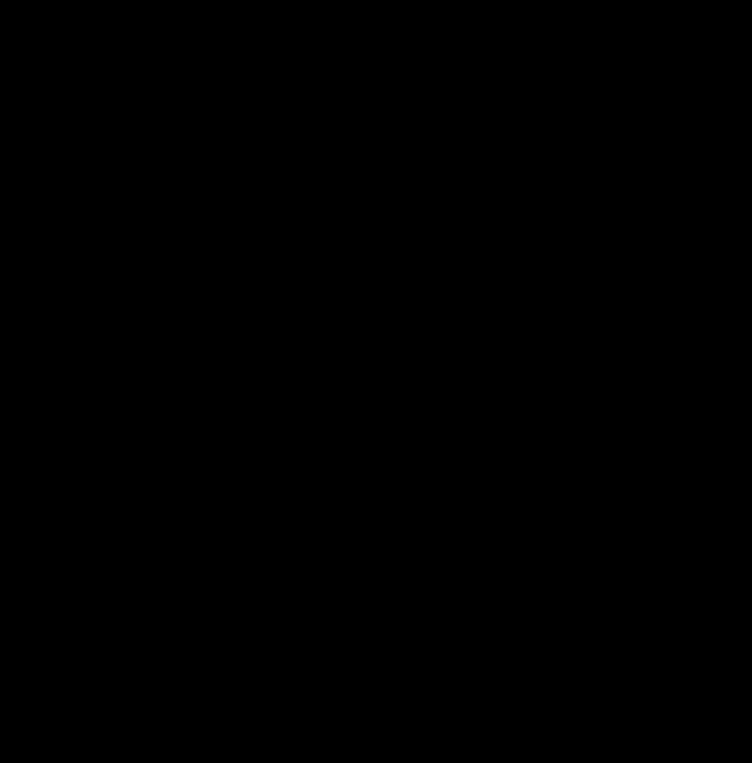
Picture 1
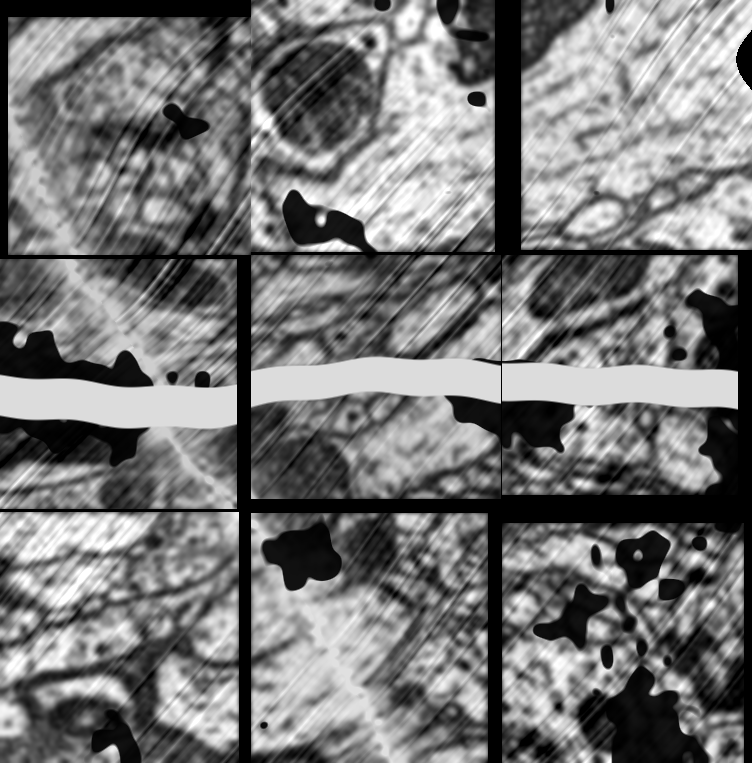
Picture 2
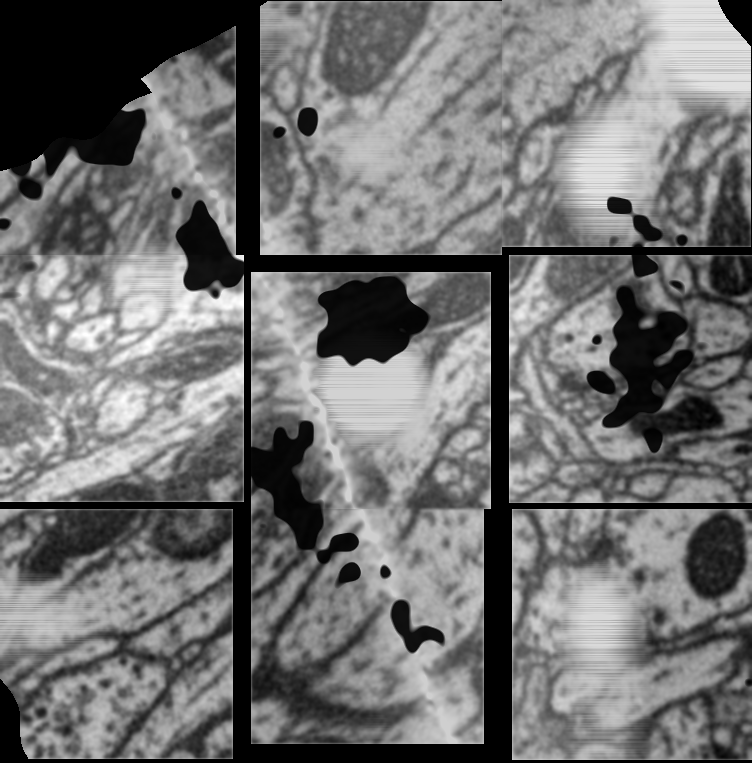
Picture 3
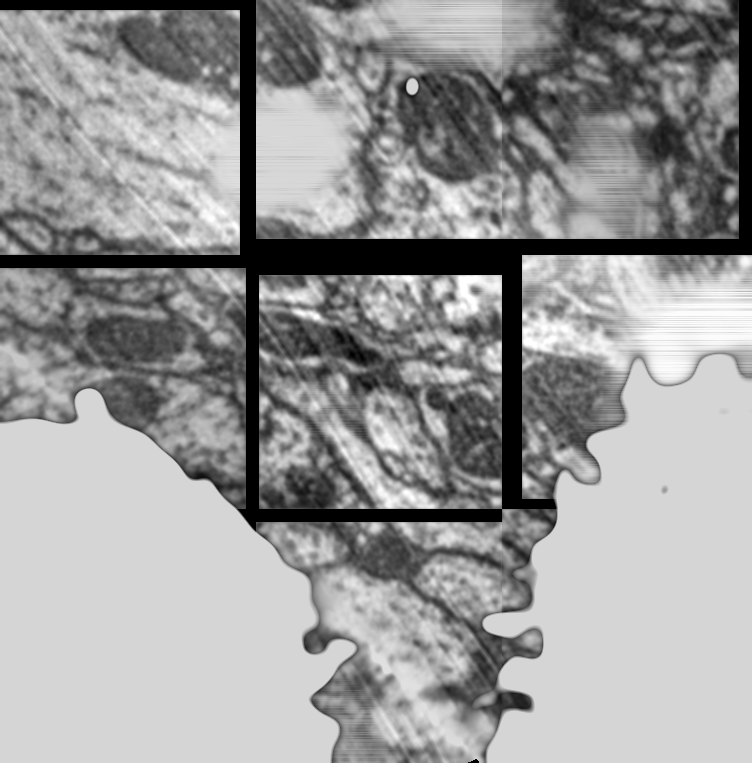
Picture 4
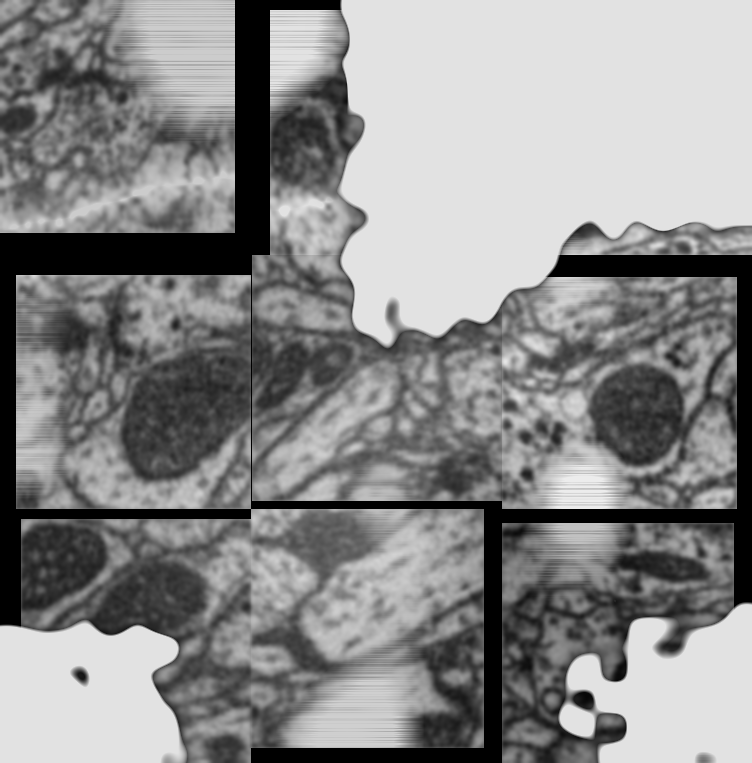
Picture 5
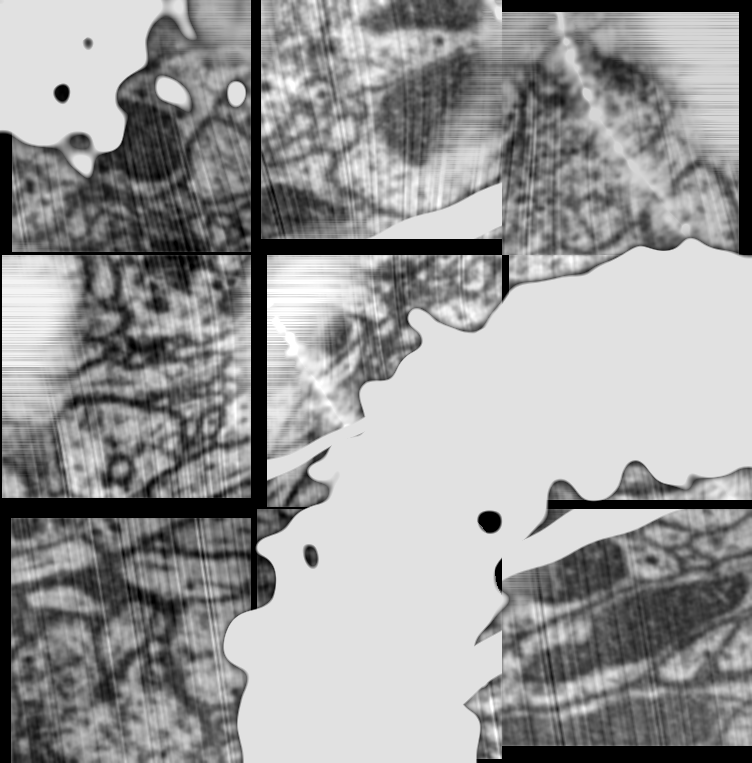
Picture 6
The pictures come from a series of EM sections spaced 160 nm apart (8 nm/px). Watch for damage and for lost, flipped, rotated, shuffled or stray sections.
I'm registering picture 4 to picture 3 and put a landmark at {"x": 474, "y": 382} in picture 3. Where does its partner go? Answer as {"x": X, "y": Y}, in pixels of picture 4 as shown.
{"x": 295, "y": 435}

